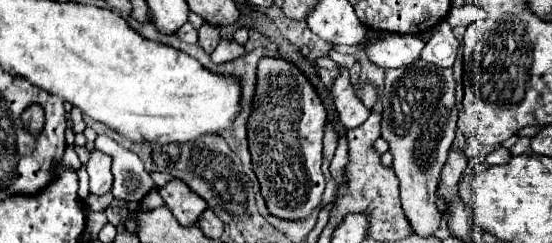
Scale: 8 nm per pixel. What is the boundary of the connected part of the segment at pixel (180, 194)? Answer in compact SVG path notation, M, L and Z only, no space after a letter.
M172 179L162 187L164 205L174 213L180 225L194 225L202 211L206 209L204 199L200 199L182 179Z

